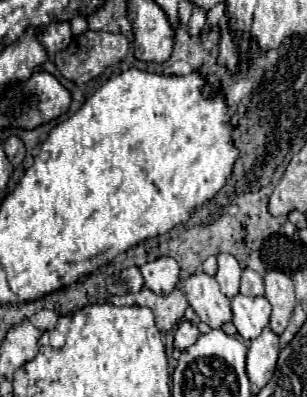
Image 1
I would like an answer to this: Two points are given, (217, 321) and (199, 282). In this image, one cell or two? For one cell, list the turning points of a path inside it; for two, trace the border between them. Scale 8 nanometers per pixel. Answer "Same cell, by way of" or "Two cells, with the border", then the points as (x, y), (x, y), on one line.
Same cell, by way of (207, 283)

